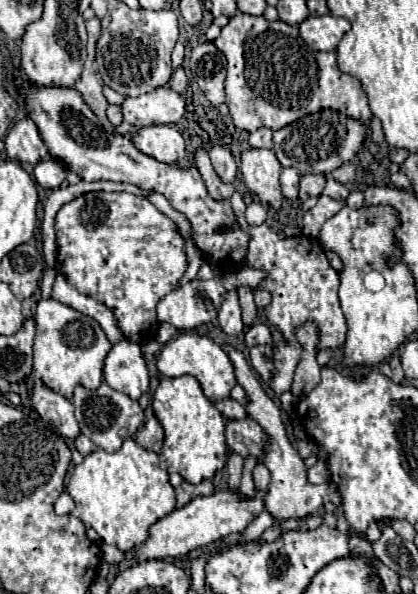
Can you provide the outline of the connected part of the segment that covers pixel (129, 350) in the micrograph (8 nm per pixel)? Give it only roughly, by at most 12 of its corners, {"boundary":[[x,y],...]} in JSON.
{"boundary":[[115,344],[103,376],[113,390],[139,400],[149,372],[139,344]]}

